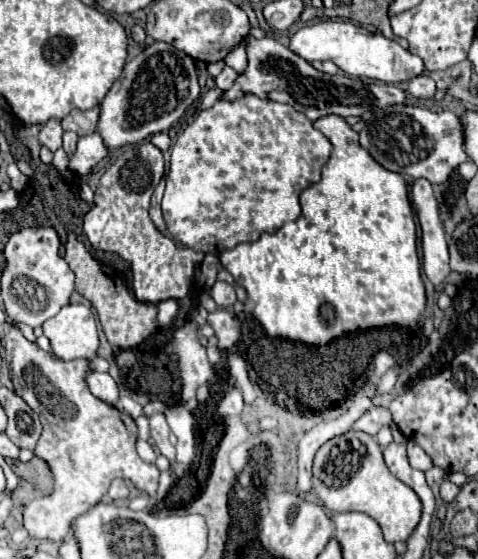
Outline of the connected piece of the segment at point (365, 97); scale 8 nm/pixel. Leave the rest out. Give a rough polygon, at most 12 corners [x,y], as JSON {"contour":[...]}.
{"contour":[[271,36],[225,100],[253,92],[309,120],[405,102],[395,84],[323,74]]}

